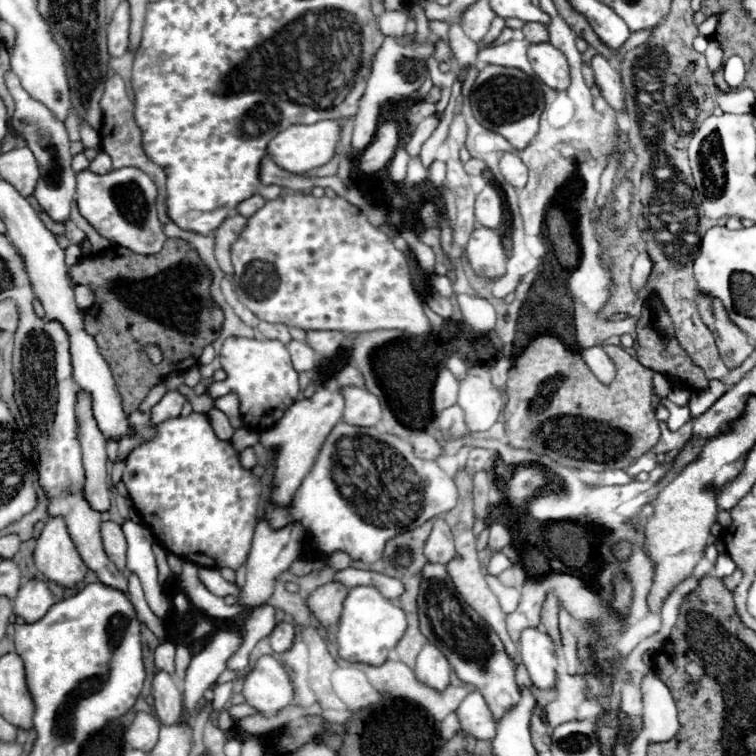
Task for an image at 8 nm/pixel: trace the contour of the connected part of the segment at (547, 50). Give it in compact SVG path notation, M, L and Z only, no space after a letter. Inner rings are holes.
M533 43L527 49L527 57L535 75L551 89L569 87L569 65L565 55L549 43Z

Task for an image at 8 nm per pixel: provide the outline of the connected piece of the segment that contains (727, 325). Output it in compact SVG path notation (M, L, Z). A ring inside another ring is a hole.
M697 293L697 305L705 325L715 335L719 353L727 363L727 367L741 365L743 359L749 357L749 353L753 351L753 341L745 333L741 333L741 329L737 329L733 321L729 321L717 297L705 297L703 293Z

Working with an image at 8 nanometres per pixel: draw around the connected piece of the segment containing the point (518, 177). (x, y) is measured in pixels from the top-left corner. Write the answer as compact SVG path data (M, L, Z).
M505 153L499 161L499 169L503 173L503 177L513 185L513 187L523 187L527 181L525 175L525 167L523 161L515 155L515 153Z

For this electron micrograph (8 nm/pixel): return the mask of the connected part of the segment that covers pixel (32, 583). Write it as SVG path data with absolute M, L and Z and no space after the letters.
M29 579L13 601L13 613L23 617L27 623L33 623L39 621L53 603L55 599L47 583L41 579Z

